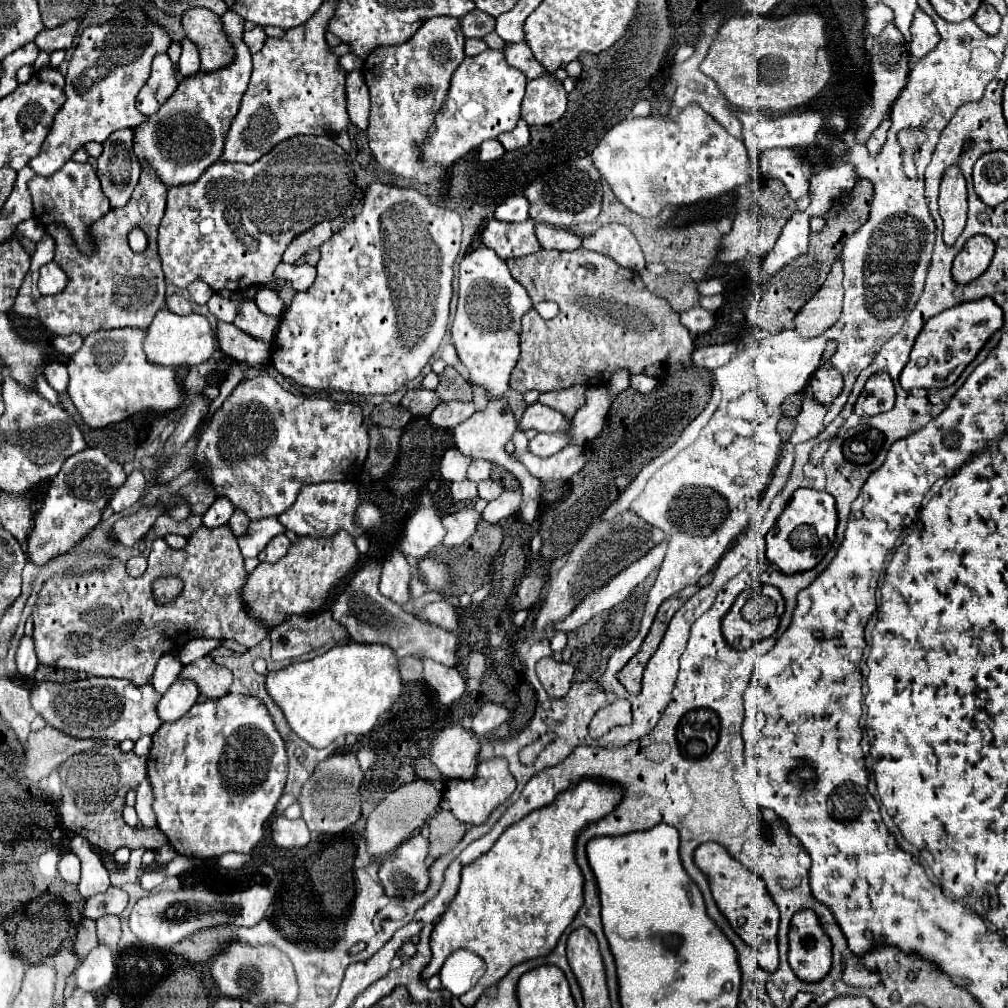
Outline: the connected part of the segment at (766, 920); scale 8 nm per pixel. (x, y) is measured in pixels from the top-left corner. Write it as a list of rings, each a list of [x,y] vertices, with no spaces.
[[[703,843],[695,851],[695,865],[709,877],[713,899],[715,899],[719,911],[731,923],[733,931],[759,953],[759,965],[767,973],[773,973],[779,965],[779,955],[777,955],[779,909],[773,903],[763,879],[759,875],[751,873],[749,869],[745,869],[719,843]]]

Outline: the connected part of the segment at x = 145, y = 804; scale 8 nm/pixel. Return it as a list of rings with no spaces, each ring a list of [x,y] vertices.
[[[143,779],[143,783],[139,783],[137,787],[137,803],[135,803],[139,821],[143,823],[143,827],[155,827],[157,819],[153,813],[153,791],[151,791],[151,781]]]

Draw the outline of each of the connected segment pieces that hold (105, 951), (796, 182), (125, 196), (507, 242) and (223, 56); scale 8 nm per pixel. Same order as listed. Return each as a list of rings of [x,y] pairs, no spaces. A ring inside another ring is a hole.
[[[99,943],[85,961],[75,969],[75,983],[83,991],[99,991],[103,989],[117,973],[115,957],[105,943]]]
[[[771,149],[763,153],[763,171],[765,177],[779,179],[785,183],[791,197],[797,201],[809,191],[809,173],[801,159],[797,157],[795,149]]]
[[[127,129],[125,133],[127,135],[111,135],[103,143],[103,155],[97,159],[101,189],[113,209],[125,207],[129,203],[141,173],[141,165],[131,149],[133,131]]]
[[[491,219],[483,231],[483,243],[493,249],[501,259],[525,257],[541,249],[535,237],[535,221],[527,219],[523,223],[503,223]]]
[[[189,9],[183,13],[183,27],[201,53],[201,71],[211,73],[233,63],[235,51],[229,43],[221,17],[209,9]]]

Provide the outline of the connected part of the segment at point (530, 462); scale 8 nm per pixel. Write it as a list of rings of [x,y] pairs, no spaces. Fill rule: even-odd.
[[[515,431],[511,437],[515,445],[515,457],[525,465],[525,469],[537,477],[543,485],[549,481],[569,481],[577,471],[581,471],[585,457],[583,457],[583,447],[579,445],[567,445],[559,453],[555,453],[549,459],[535,457],[529,451],[529,439],[525,437],[523,431]]]

